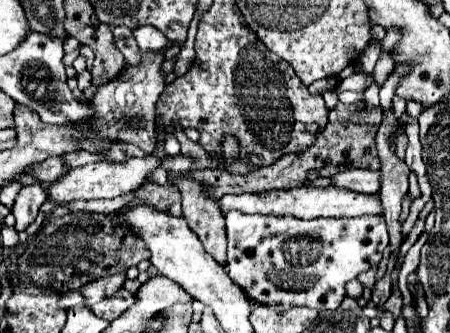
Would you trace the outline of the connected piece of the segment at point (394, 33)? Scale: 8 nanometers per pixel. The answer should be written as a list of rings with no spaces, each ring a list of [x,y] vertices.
[[[391,27],[389,31],[385,31],[385,37],[383,37],[383,41],[381,41],[381,45],[383,45],[383,53],[389,51],[389,49],[393,49],[393,45],[401,41],[401,37],[403,37],[403,31],[397,29],[397,27]]]

